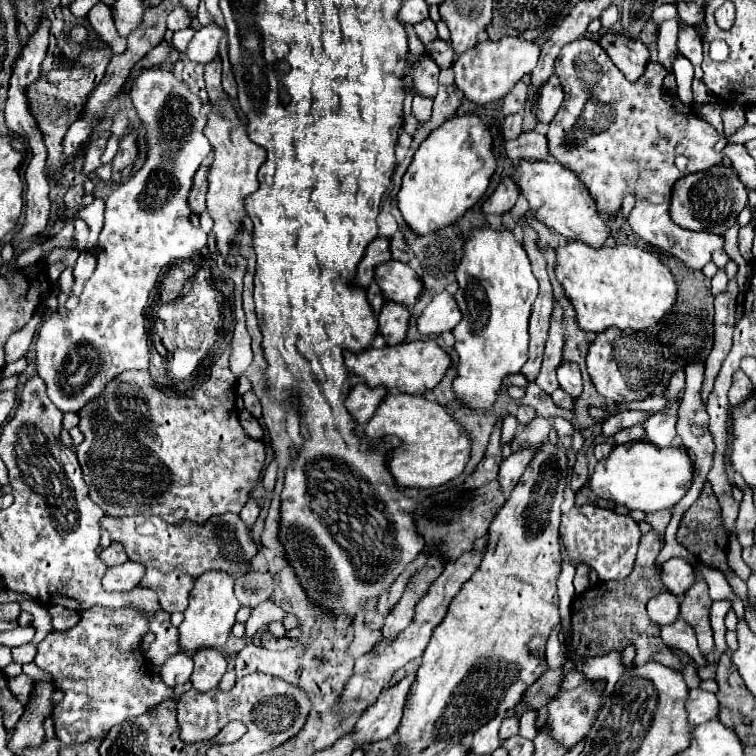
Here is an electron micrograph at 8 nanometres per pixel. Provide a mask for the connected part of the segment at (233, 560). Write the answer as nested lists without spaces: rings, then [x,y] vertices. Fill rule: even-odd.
[[[223,513],[207,519],[205,523],[181,521],[171,525],[157,515],[135,515],[135,517],[103,517],[101,527],[109,529],[113,541],[125,545],[129,559],[143,561],[147,573],[141,585],[151,587],[159,595],[159,603],[167,613],[185,611],[195,585],[195,579],[205,571],[221,571],[231,577],[241,577],[251,571],[251,559],[259,547],[237,513]]]

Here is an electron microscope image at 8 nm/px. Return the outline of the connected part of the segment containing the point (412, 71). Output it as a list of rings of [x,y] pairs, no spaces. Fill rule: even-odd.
[[[423,53],[417,61],[407,65],[401,83],[405,93],[411,93],[413,97],[421,95],[433,99],[437,93],[437,77],[439,77],[439,65],[435,65],[429,53]]]

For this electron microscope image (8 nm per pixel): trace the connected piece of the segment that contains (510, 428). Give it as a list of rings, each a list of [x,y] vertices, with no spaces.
[[[507,415],[501,427],[501,443],[507,445],[513,437],[515,437],[515,429],[517,429],[517,419],[513,415]]]

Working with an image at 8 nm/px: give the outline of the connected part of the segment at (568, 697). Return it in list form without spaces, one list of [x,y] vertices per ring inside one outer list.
[[[585,681],[581,687],[559,693],[549,703],[549,719],[553,737],[563,745],[573,747],[579,739],[583,739],[593,721],[595,711],[599,709],[599,693],[593,693],[591,681]]]

